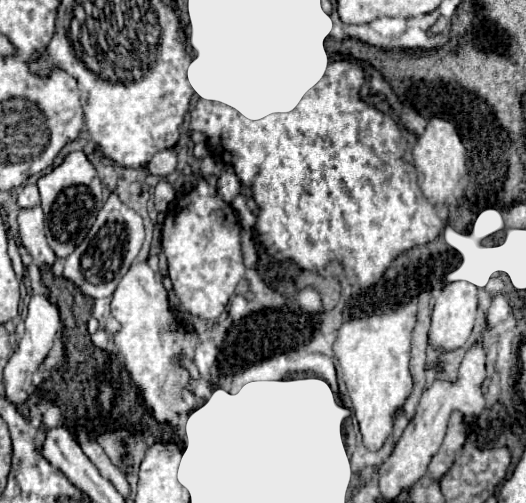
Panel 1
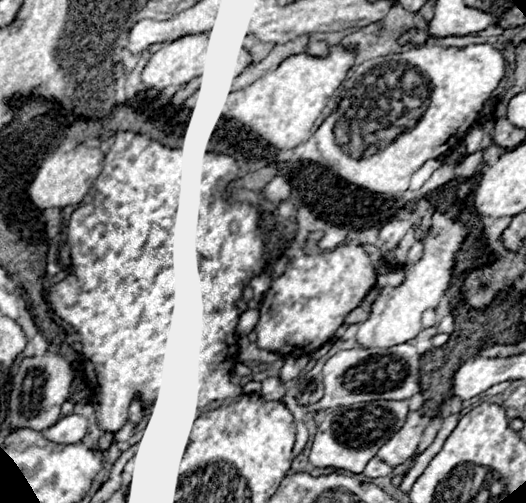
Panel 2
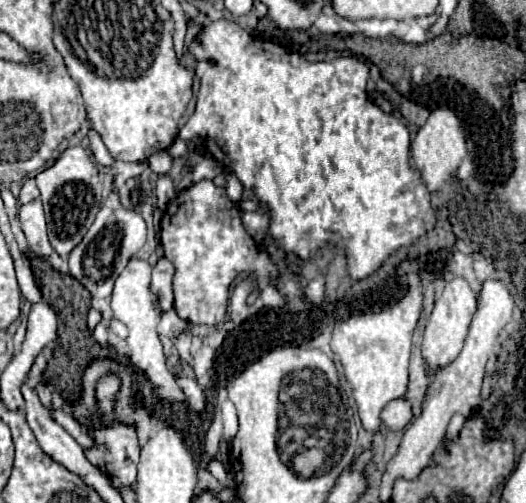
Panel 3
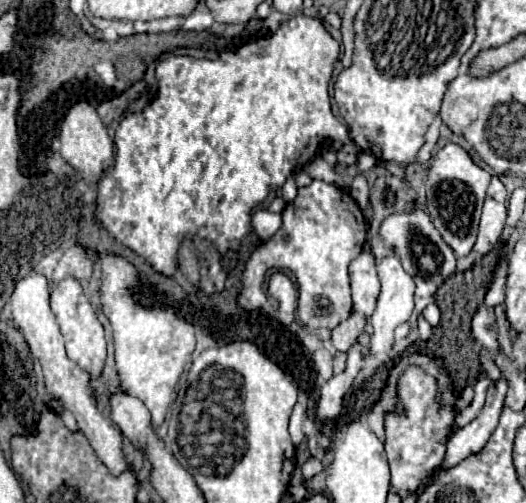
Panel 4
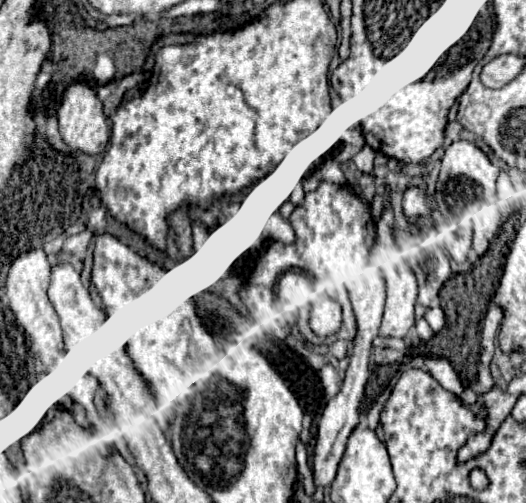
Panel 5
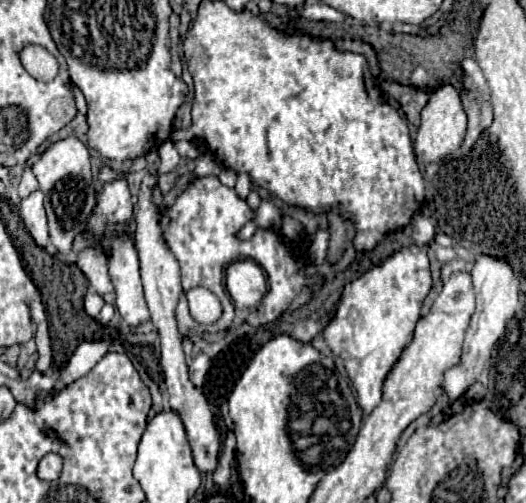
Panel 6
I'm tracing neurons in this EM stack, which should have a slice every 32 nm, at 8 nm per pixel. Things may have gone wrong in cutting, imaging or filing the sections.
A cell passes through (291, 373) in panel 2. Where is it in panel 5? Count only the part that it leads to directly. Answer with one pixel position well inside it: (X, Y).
(366, 185)

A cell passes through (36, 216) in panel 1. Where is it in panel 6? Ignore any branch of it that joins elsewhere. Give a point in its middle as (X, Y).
(33, 214)

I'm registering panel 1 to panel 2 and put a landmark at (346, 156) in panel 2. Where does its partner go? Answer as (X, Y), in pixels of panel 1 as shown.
(294, 368)

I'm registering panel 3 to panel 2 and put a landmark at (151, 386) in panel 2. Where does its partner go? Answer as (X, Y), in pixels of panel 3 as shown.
(219, 90)

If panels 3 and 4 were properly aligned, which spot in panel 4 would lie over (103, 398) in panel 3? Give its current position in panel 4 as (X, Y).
(422, 398)

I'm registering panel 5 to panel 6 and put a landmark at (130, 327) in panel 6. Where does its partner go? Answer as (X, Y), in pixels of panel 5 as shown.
(399, 339)

